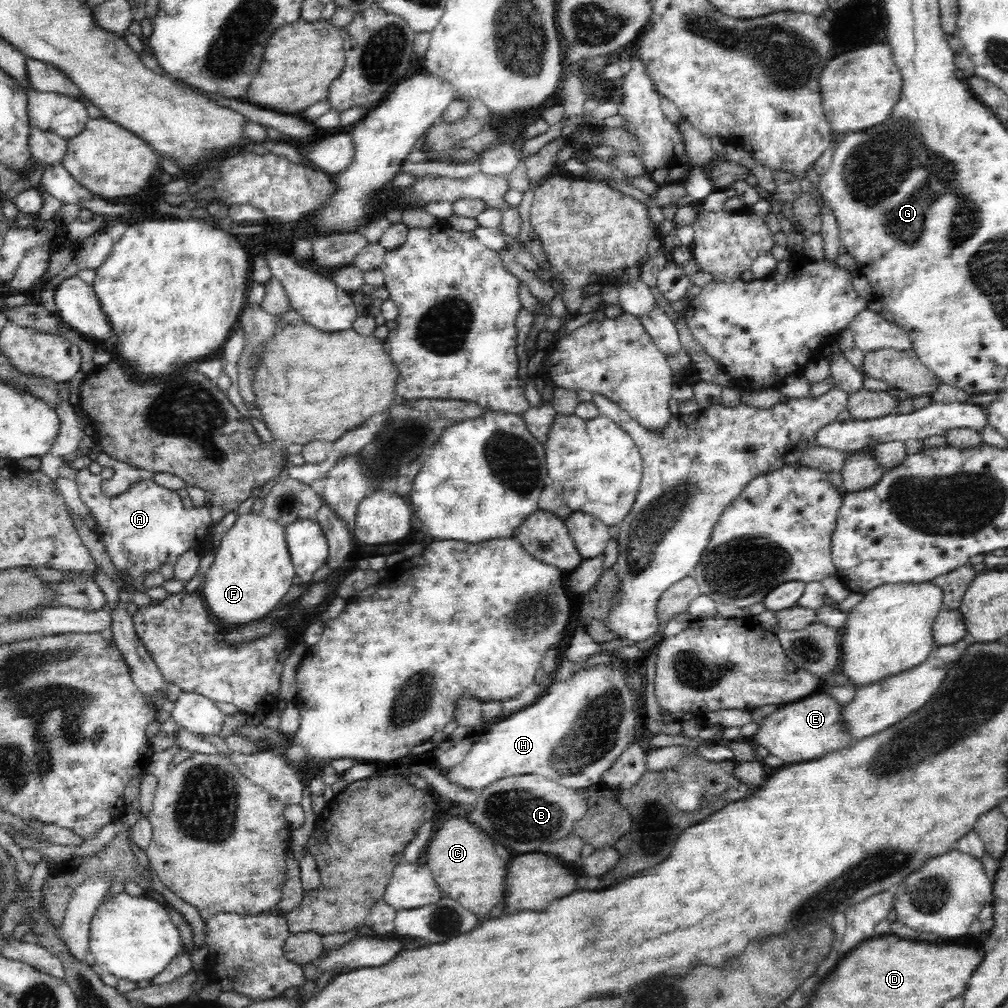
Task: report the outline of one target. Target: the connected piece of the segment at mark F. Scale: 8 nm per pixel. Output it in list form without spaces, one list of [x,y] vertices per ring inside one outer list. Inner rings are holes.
[[[249,511],[239,515],[230,530],[224,534],[215,552],[214,562],[204,578],[200,593],[204,597],[208,612],[216,614],[218,623],[224,626],[242,626],[242,624],[246,625],[246,622],[264,618],[274,608],[280,606],[278,602],[292,586],[295,572],[286,542],[285,526],[280,525],[276,520],[262,516],[260,512]]]

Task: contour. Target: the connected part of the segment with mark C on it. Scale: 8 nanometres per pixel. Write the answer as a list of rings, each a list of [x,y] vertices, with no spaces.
[[[466,816],[448,817],[448,820],[438,825],[434,834],[426,847],[425,865],[443,896],[457,900],[476,916],[490,912],[498,902],[503,903],[508,866],[494,850],[494,844],[498,842],[470,824]]]

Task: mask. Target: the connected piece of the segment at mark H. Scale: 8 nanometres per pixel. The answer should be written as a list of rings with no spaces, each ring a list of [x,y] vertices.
[[[618,654],[609,656],[610,661],[605,664],[591,665],[588,663],[579,666],[577,672],[574,672],[568,680],[552,680],[552,684],[542,694],[542,698],[534,700],[530,706],[512,713],[508,718],[504,718],[504,720],[499,718],[494,721],[489,721],[487,725],[485,725],[486,734],[482,732],[478,733],[477,741],[474,743],[474,746],[472,746],[472,750],[468,752],[465,760],[455,768],[448,769],[446,776],[448,776],[452,782],[460,784],[460,786],[468,786],[468,788],[476,788],[476,790],[482,790],[482,788],[488,786],[488,784],[492,784],[494,780],[519,775],[541,775],[571,789],[588,788],[588,786],[592,786],[592,784],[600,783],[602,781],[602,774],[612,767],[612,764],[624,753],[624,750],[628,748],[630,744],[636,742],[636,724],[641,723],[639,707],[636,702],[638,698],[627,685],[626,672],[623,672],[622,669],[623,660]]]

